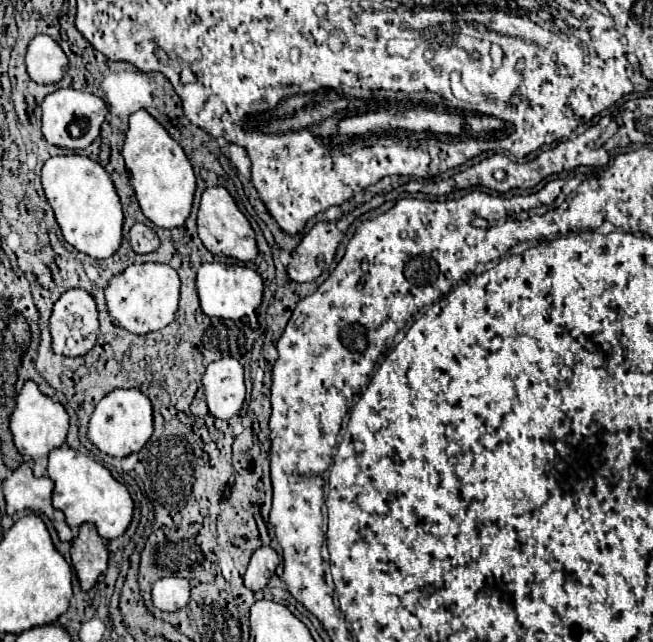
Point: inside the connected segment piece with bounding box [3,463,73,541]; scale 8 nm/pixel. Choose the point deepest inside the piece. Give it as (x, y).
(23, 490)

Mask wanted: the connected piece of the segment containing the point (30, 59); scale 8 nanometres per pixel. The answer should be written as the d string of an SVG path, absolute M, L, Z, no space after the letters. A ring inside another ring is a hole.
M35 35L27 49L27 73L37 83L57 83L67 73L67 55L49 35Z

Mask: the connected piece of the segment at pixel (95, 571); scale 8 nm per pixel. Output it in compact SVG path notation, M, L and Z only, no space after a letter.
M83 523L79 535L71 543L71 561L83 591L89 591L97 583L99 575L107 571L107 559L107 541L91 523Z

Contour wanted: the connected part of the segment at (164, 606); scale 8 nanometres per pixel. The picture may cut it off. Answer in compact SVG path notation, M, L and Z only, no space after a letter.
M163 577L153 585L153 603L161 611L179 611L189 603L191 585L183 577Z

